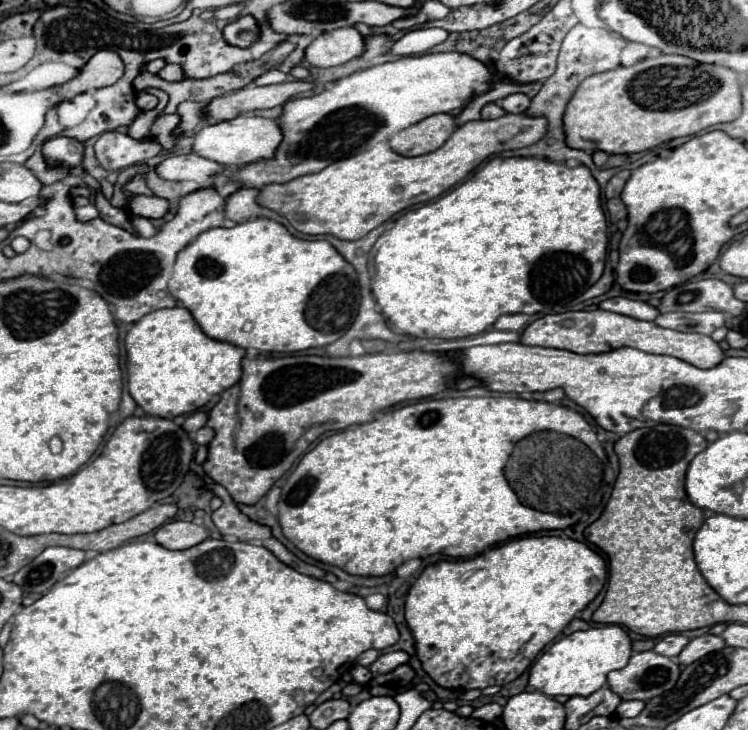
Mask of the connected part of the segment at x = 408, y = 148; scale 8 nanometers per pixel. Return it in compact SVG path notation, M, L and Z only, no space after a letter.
M438 114L394 134L388 144L394 152L408 158L416 158L438 150L452 136L454 128L454 116Z

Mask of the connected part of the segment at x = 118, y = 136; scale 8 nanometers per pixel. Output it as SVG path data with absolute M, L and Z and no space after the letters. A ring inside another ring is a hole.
M106 132L98 138L94 150L102 168L120 172L132 164L146 162L148 158L160 154L162 148L150 138L138 142L122 132Z

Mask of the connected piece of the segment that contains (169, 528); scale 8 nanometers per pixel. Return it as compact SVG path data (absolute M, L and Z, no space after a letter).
M168 522L154 534L156 542L168 550L188 550L208 540L208 530L194 522Z

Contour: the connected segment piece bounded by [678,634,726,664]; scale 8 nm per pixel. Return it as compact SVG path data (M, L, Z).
M714 634L698 636L698 638L690 640L690 644L678 654L678 662L680 664L692 664L710 652L722 650L724 646L726 646L726 642L722 640L722 636L714 636Z

